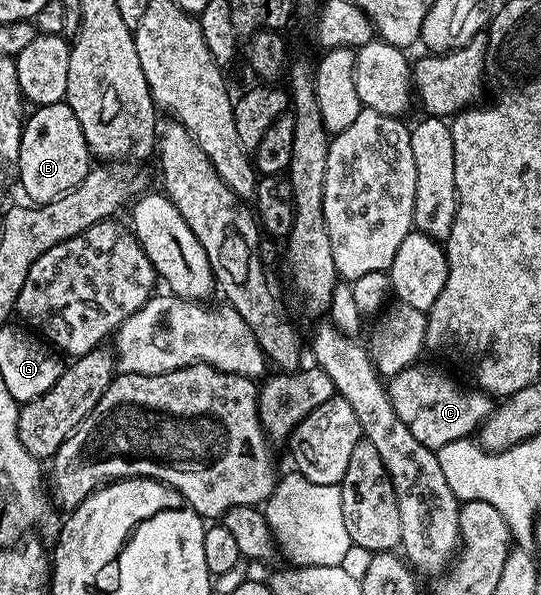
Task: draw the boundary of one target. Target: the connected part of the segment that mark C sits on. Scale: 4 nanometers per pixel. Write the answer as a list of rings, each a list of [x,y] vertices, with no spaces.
[[[420,365],[407,366],[387,383],[388,395],[394,404],[394,412],[398,412],[398,420],[414,432],[420,443],[434,451],[440,450],[442,444],[450,444],[450,440],[472,438],[492,414],[493,399],[479,388],[468,391],[466,387],[459,386],[436,366]]]

